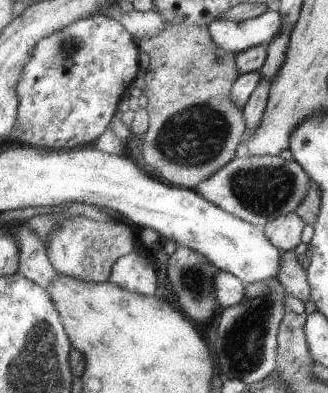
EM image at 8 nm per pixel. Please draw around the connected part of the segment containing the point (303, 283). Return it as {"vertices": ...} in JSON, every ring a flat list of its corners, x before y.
{"vertices":[[293,250,283,251,281,272,277,278,286,286,288,292,303,303,312,300,312,288,308,279,308,268,301,266,301,261]]}

